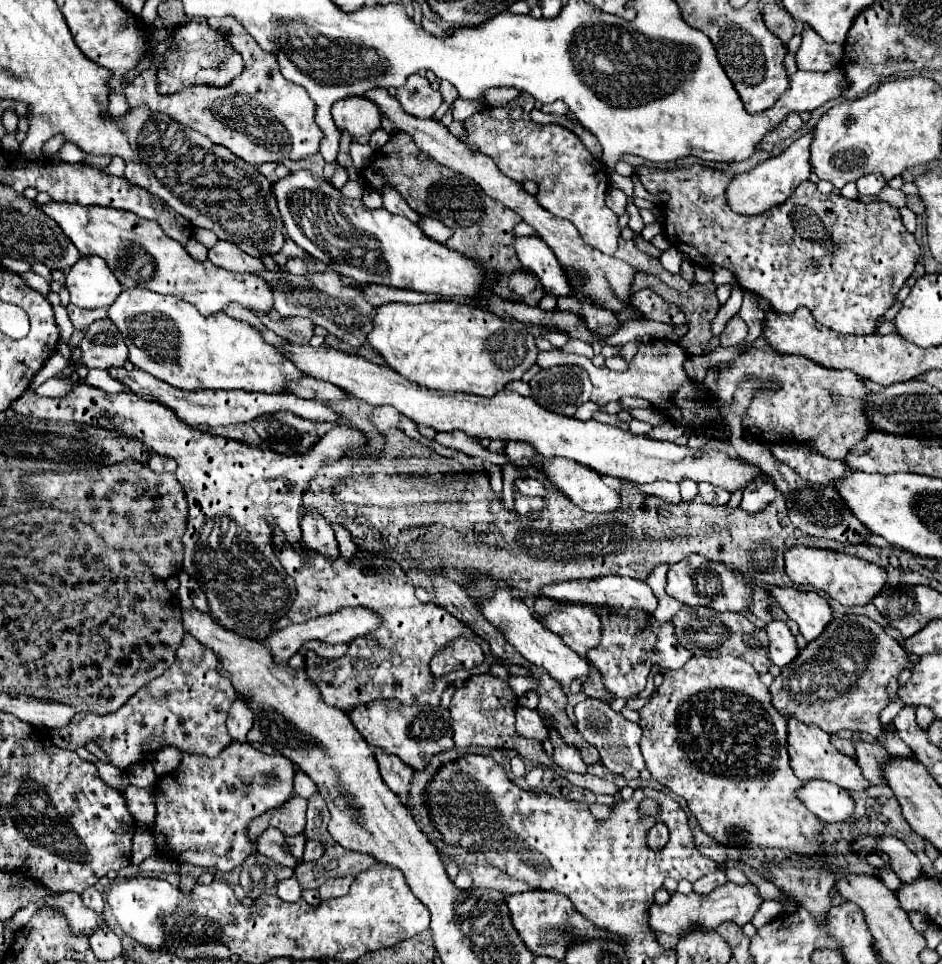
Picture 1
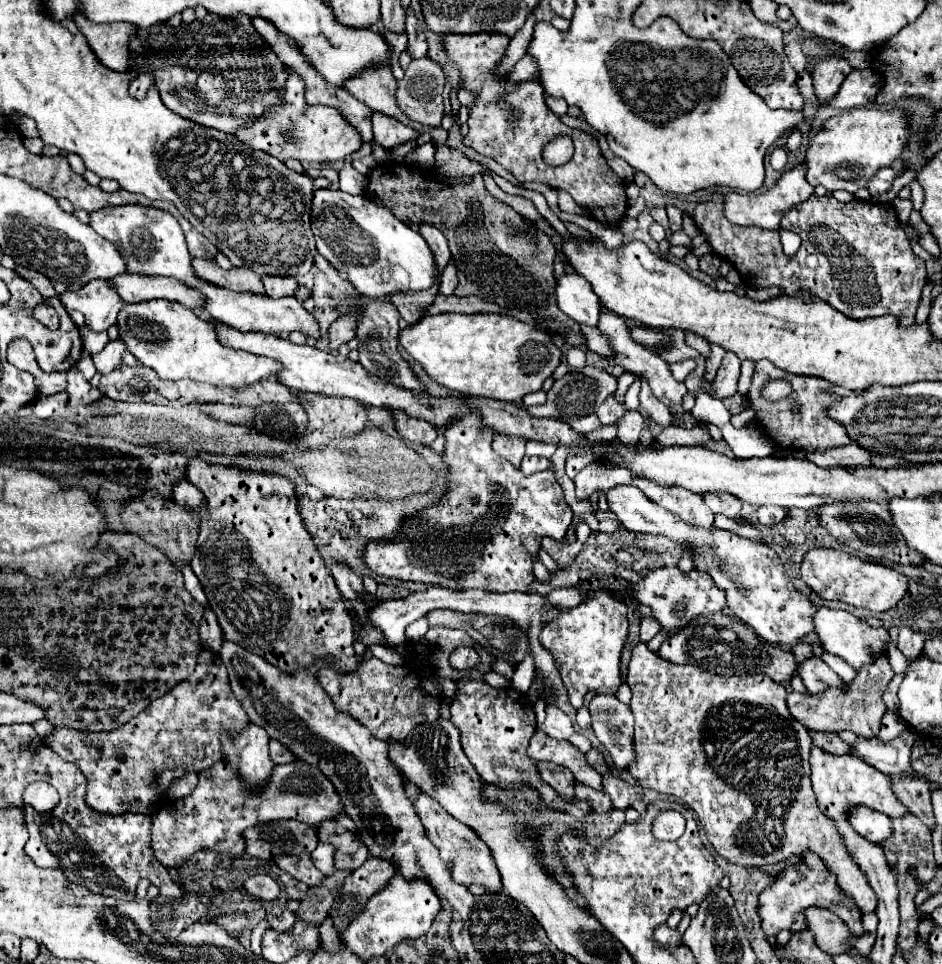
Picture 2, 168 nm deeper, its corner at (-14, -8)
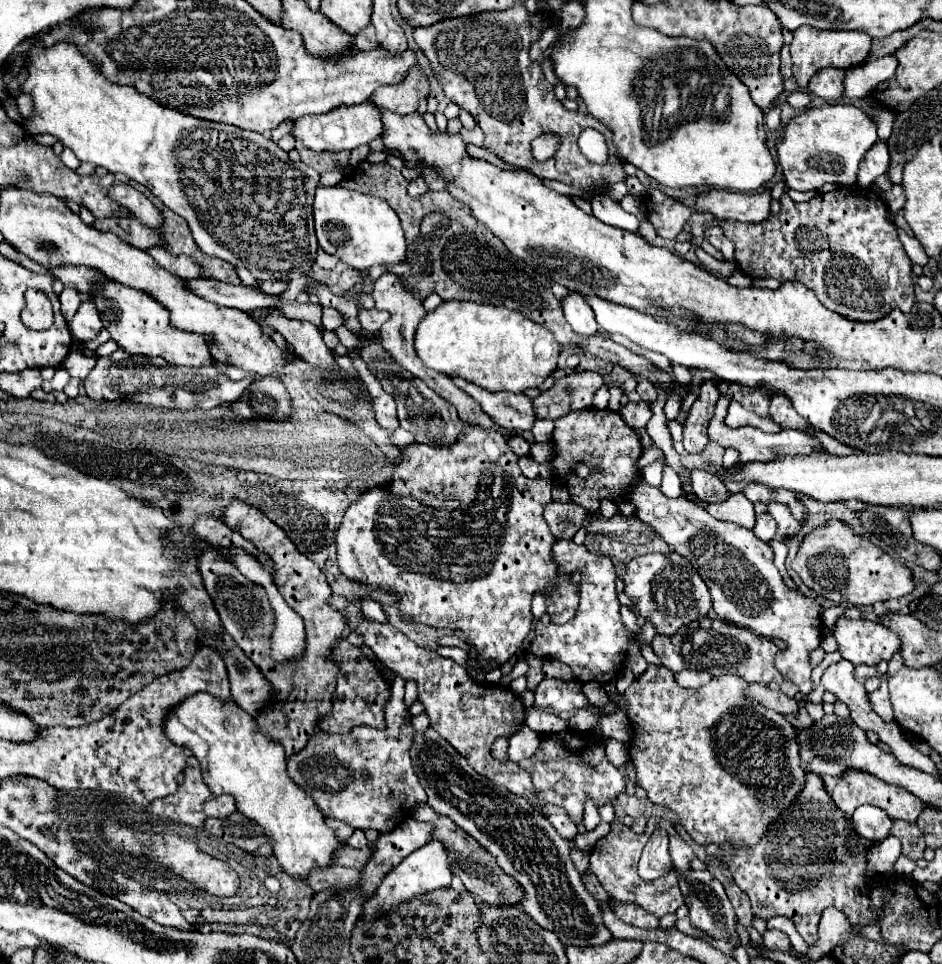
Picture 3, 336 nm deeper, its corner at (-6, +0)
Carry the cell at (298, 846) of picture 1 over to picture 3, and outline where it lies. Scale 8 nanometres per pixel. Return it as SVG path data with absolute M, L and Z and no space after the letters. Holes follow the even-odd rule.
M342 846L336 854L336 864L340 866L346 866L346 868L356 868L356 870L362 870L364 868L364 862L368 862L372 856L372 848L366 846L366 848L360 848L360 850L354 850L352 846Z

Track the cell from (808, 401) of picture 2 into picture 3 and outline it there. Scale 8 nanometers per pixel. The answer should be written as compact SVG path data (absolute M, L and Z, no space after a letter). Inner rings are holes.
M776 394L772 396L770 400L770 416L776 424L780 424L782 428L798 428L798 430L804 430L808 428L808 422L802 420L794 408L790 406L790 400L784 398L782 394Z

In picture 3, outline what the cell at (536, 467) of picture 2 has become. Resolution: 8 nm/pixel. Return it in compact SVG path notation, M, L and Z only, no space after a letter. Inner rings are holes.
M530 456L520 458L520 468L522 468L522 474L524 474L526 478L538 478L538 476L540 476L538 462L534 462Z

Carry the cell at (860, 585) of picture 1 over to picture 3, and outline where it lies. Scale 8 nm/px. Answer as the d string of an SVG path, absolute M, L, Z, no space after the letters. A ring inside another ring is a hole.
M830 520L822 528L806 534L796 558L792 560L792 568L816 594L844 606L868 606L906 596L914 590L912 570L906 564L896 562L890 554L868 538L856 534L842 520Z

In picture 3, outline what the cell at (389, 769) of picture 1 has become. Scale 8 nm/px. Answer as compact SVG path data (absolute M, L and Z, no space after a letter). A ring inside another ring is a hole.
M420 804L418 808L412 810L412 818L420 820L420 822L432 822L436 824L434 830L434 838L442 840L448 848L448 854L452 858L452 870L454 874L460 876L460 880L464 882L466 890L472 896L478 896L482 902L492 904L492 906L502 906L502 904L520 904L524 892L522 888L516 884L516 880L512 880L512 876L508 876L498 864L496 858L486 850L480 848L480 844L476 844L476 840L472 840L472 836L468 836L462 828L456 828L456 824L452 824L452 820L448 820L448 816L438 816L428 804Z

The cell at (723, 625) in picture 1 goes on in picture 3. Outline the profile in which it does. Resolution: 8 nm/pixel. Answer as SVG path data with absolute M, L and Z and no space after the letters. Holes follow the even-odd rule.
M700 616L690 626L684 626L676 636L656 636L652 648L656 656L662 660L662 664L672 672L704 670L712 676L734 674L744 678L746 682L760 684L782 680L780 672L774 668L774 656L778 652L778 646L772 640L756 636L746 628L738 628L710 616Z

